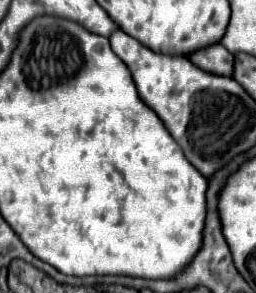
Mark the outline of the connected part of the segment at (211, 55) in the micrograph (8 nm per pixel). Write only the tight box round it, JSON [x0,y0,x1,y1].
[191,43,235,77]

